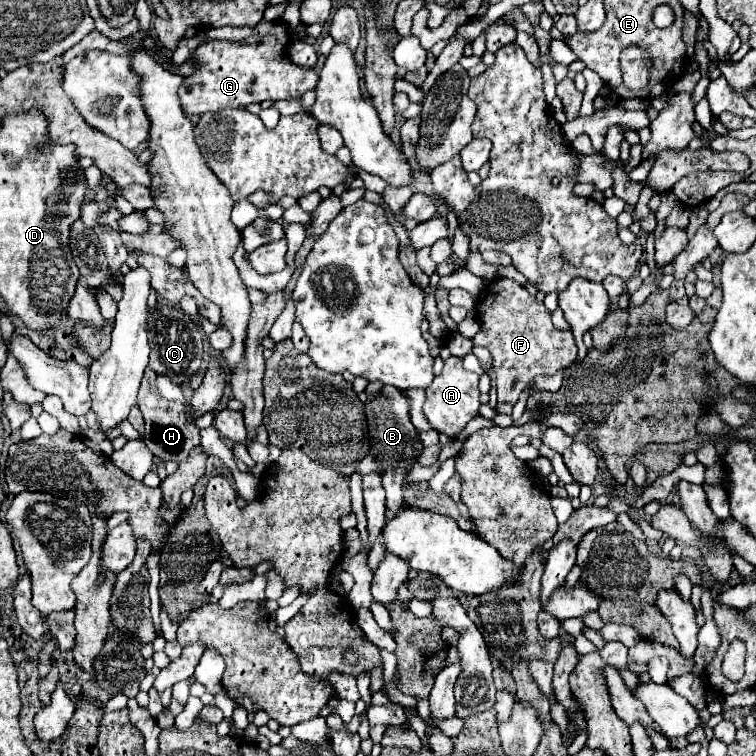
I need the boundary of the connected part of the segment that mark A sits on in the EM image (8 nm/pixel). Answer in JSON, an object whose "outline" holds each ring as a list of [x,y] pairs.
{"outline":[[[451,356],[445,360],[443,372],[433,378],[433,382],[425,388],[425,402],[423,404],[423,414],[427,422],[439,432],[449,438],[455,438],[469,420],[473,420],[479,414],[481,402],[479,402],[479,374],[467,372],[463,368],[463,360],[457,356]]]}

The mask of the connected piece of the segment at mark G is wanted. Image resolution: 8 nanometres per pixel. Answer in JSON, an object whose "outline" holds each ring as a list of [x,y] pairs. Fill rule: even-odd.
{"outline":[[[261,20],[247,40],[207,40],[201,44],[189,56],[189,60],[197,62],[197,70],[183,78],[179,86],[183,112],[201,116],[221,108],[245,108],[251,102],[299,98],[307,90],[313,90],[319,74],[313,68],[301,68],[289,60],[287,46],[291,38],[291,30],[283,20]]]}

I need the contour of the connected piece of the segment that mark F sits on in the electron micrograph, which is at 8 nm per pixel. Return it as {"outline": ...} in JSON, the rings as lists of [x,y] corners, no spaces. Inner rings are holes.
{"outline":[[[509,278],[493,280],[485,290],[485,298],[483,292],[479,298],[479,318],[483,328],[473,338],[473,344],[489,348],[493,356],[499,402],[509,402],[513,406],[537,374],[553,374],[567,368],[567,364],[577,358],[573,334],[569,330],[557,330],[551,324],[551,312],[517,282]]]}

